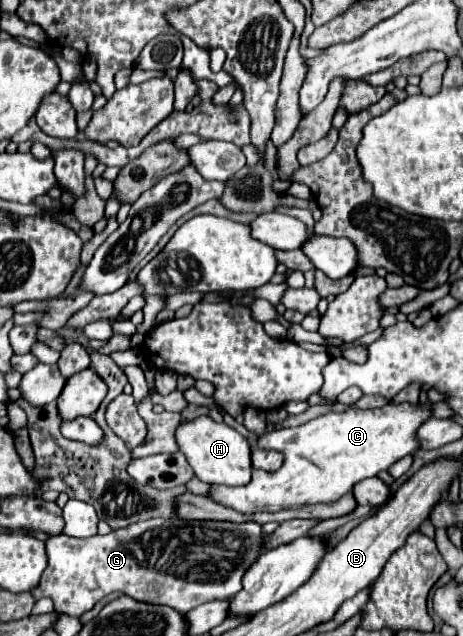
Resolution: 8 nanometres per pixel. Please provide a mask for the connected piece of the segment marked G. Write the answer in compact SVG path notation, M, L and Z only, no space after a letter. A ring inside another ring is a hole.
M147 519L133 523L125 529L111 531L109 535L95 535L89 539L73 539L67 535L51 537L45 547L49 555L47 569L39 585L31 589L35 599L51 597L57 613L81 617L93 609L109 593L123 593L151 605L167 605L177 613L187 613L195 605L207 601L227 601L241 589L241 577L249 565L261 555L263 535L261 525L233 525L223 521L185 521L185 519Z

